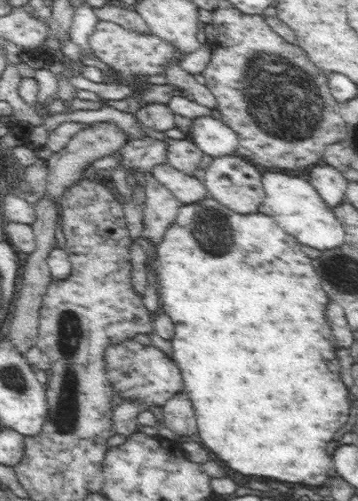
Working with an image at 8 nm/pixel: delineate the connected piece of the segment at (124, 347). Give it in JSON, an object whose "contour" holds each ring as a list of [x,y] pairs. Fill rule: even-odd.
{"contour":[[[128,338],[120,341],[120,343],[114,343],[106,347],[104,360],[106,360],[108,382],[110,382],[114,393],[121,395],[123,401],[130,399],[136,400],[136,402],[146,404],[146,408],[148,409],[153,405],[163,407],[166,401],[173,398],[178,392],[184,392],[185,381],[183,380],[178,364],[153,345],[144,346],[136,342],[133,338]]]}

